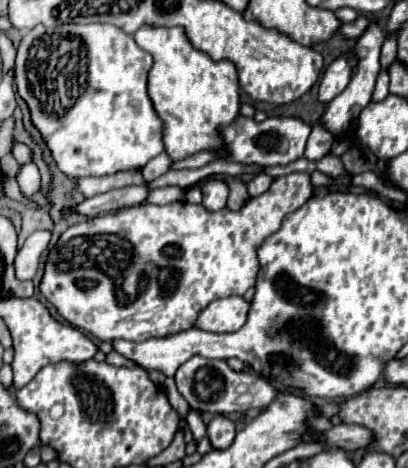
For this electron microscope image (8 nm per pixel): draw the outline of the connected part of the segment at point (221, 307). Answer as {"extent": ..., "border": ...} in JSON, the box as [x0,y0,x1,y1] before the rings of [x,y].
{"extent":[197,297,251,333],"border":[[[225,297],[213,301],[205,311],[201,311],[201,317],[197,319],[197,329],[213,331],[213,333],[231,333],[239,331],[249,315],[251,303],[243,297]]]}

